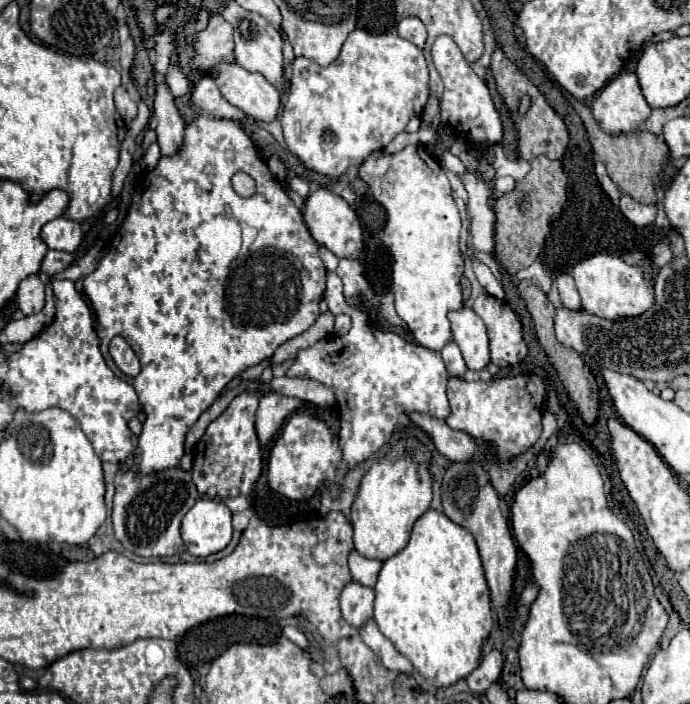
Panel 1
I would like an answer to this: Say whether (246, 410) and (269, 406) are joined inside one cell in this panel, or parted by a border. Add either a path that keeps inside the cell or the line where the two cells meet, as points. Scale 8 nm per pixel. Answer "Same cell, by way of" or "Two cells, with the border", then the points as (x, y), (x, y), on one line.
Two cells, with the border (261, 396), (255, 417), (255, 429), (258, 440), (260, 441), (261, 447), (263, 449)

